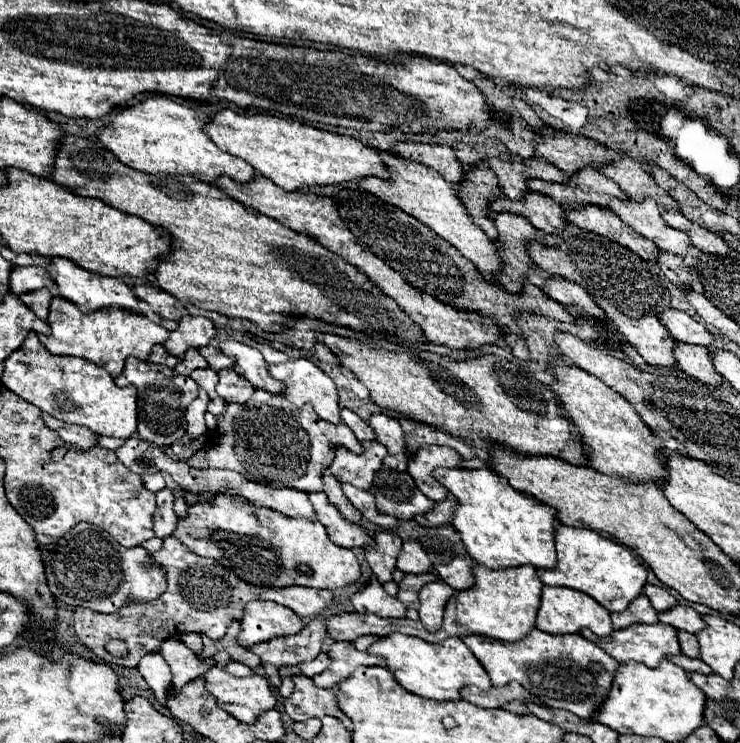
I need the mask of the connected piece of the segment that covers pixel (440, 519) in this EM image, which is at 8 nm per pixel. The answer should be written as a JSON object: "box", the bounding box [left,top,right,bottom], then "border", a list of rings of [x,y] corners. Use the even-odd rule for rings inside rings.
{"box":[414,492,458,528],"border":[[[448,492],[448,498],[446,498],[446,500],[436,502],[430,512],[418,514],[414,520],[416,520],[420,526],[428,526],[428,528],[432,528],[432,526],[442,526],[442,524],[446,524],[446,522],[452,520],[452,512],[454,512],[456,506],[458,506],[458,500]]]}

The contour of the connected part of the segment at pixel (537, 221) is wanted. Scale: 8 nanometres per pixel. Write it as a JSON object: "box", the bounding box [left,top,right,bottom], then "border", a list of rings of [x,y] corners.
{"box":[490,192,568,234],"border":[[[528,192],[524,196],[524,200],[518,200],[518,202],[512,202],[510,198],[502,196],[502,198],[494,200],[490,204],[490,208],[492,208],[492,212],[510,212],[510,214],[524,216],[536,228],[540,228],[548,234],[562,232],[568,224],[566,216],[564,216],[564,208],[558,202],[550,200],[548,196],[542,196],[536,192]]]}

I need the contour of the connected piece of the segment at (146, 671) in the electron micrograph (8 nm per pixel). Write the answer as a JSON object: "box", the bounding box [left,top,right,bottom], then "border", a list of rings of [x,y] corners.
{"box":[138,652,172,708],"border":[[[160,652],[146,654],[144,660],[140,660],[140,664],[138,664],[138,672],[146,680],[148,688],[154,692],[156,704],[166,708],[166,696],[168,696],[168,688],[172,684],[172,672],[170,672],[170,666],[166,664],[166,660],[162,658],[162,654]]]}

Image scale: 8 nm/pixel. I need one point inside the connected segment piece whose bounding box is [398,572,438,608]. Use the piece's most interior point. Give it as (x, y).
(408, 588)

